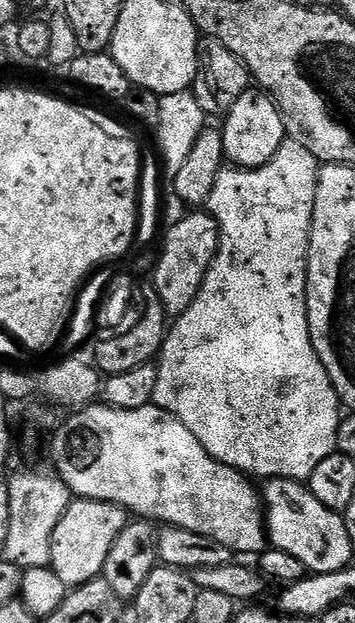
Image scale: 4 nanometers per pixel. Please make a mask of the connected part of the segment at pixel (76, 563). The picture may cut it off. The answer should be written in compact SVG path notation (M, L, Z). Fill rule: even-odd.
M72 499L69 510L65 510L65 518L61 518L61 522L57 522L57 530L53 530L50 568L55 571L57 578L61 578L61 582L67 584L68 589L80 588L90 580L100 579L105 558L109 558L109 550L113 550L117 534L125 530L128 522L128 511L119 504Z

